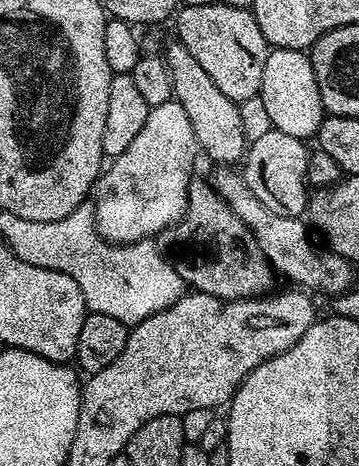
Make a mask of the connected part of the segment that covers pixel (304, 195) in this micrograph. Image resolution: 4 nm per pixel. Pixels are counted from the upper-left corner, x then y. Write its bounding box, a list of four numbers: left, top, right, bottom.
[243,129,311,218]

